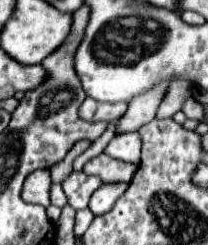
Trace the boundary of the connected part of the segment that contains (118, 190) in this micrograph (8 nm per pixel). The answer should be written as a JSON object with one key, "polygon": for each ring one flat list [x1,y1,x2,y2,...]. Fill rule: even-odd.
{"polygon":[[114,181,114,183,102,183,102,187,98,187,90,199,90,211,94,215,102,215,106,211,110,211,110,207,116,203,116,199,128,189,126,181]]}

